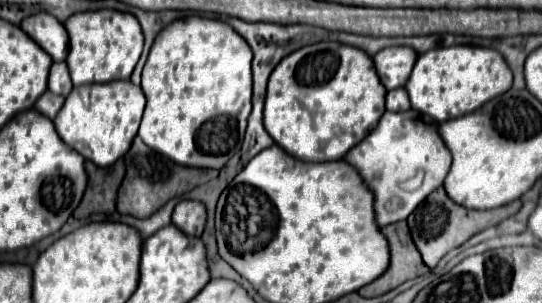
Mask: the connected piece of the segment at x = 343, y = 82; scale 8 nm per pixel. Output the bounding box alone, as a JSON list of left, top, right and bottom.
[264,41,386,161]

